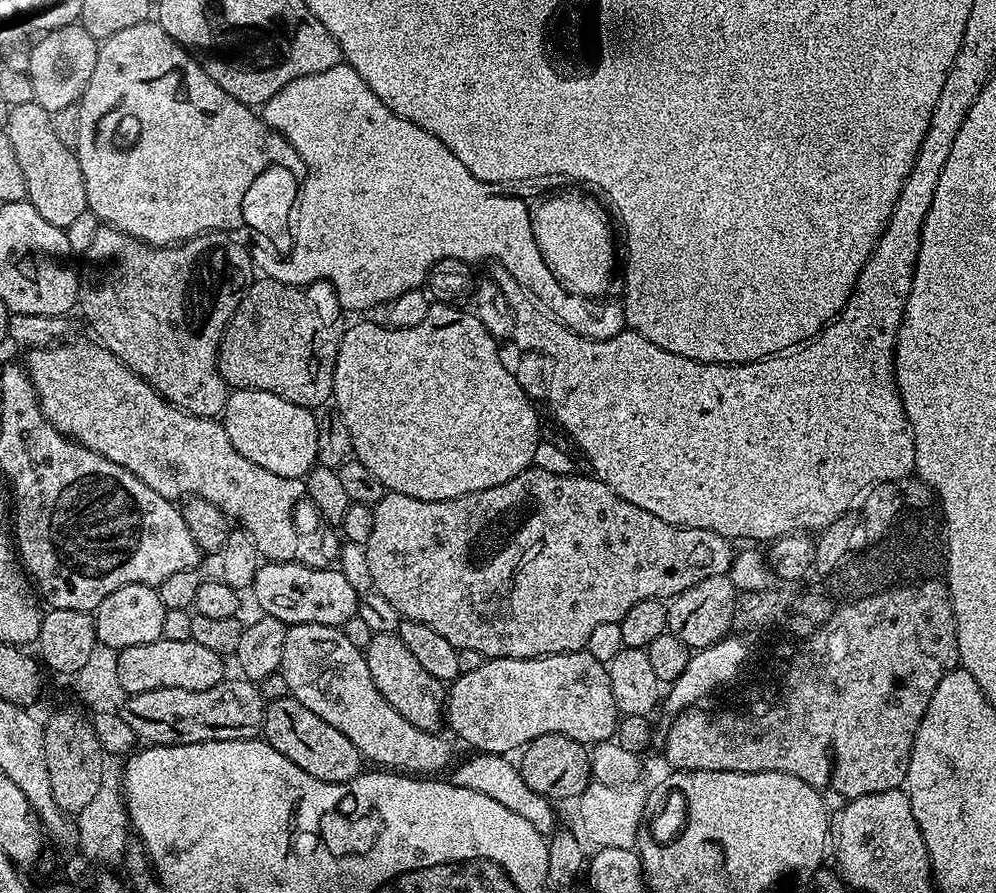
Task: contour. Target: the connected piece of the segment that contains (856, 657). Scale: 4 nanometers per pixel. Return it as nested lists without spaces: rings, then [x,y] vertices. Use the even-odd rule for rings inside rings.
[[[933,582],[933,584],[924,584],[917,588],[903,588],[901,592],[888,592],[888,596],[876,596],[876,600],[863,600],[861,604],[855,604],[852,608],[843,608],[822,630],[817,630],[813,637],[808,639],[804,644],[803,652],[796,656],[790,672],[782,681],[784,693],[781,694],[776,708],[768,708],[765,712],[750,714],[743,710],[737,715],[733,715],[727,706],[716,709],[704,708],[706,706],[685,708],[675,717],[672,724],[667,725],[668,737],[664,740],[665,757],[663,756],[663,759],[673,769],[688,768],[689,773],[785,772],[806,782],[812,788],[838,791],[845,798],[899,789],[908,778],[908,763],[918,726],[926,714],[934,690],[938,690],[938,682],[942,682],[942,678],[946,678],[948,664],[952,664],[952,660],[960,660],[960,651],[956,637],[956,619],[952,613],[952,599],[950,594],[944,593],[943,586]]]

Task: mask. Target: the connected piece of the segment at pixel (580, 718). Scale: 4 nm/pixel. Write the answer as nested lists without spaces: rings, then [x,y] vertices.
[[[587,650],[556,656],[556,732],[585,746],[595,746],[611,741],[617,735],[617,727],[618,711],[607,667],[596,661]]]

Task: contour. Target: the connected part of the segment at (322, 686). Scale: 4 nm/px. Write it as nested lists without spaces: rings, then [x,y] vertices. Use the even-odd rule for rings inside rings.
[[[293,624],[286,634],[286,646],[282,650],[282,662],[278,671],[286,678],[291,699],[302,702],[306,710],[314,710],[318,718],[330,722],[334,730],[342,730],[350,742],[360,751],[365,761],[373,760],[373,765],[395,770],[400,774],[440,774],[444,767],[449,767],[448,759],[452,756],[452,748],[432,732],[423,732],[418,726],[406,722],[390,702],[382,698],[378,686],[374,686],[374,678],[370,678],[370,666],[367,655],[356,649],[346,638],[339,627],[318,624]]]

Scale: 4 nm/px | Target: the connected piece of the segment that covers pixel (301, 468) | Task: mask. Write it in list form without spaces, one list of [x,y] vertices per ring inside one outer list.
[[[241,388],[229,395],[222,423],[234,448],[243,458],[248,458],[263,470],[270,470],[270,473],[287,479],[301,479],[317,466],[318,426],[316,413],[311,408],[286,402],[286,398],[278,398],[278,394]]]

